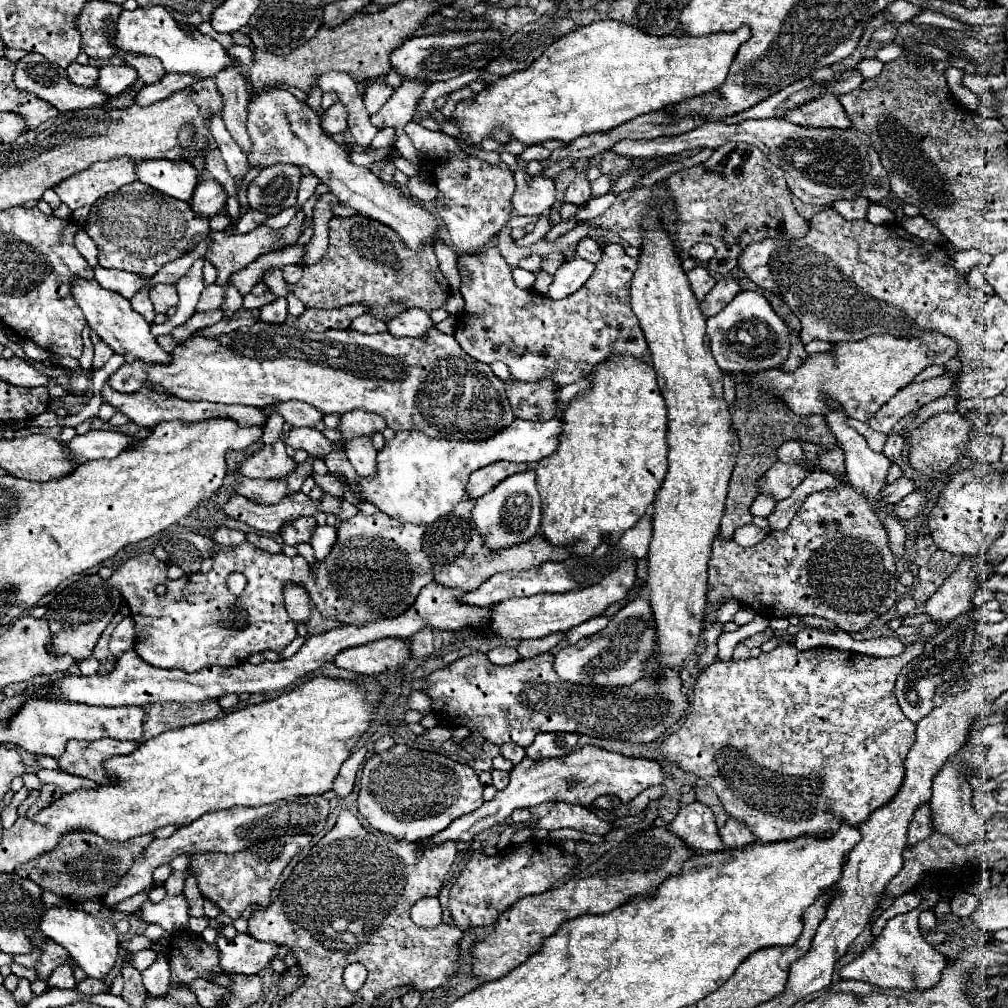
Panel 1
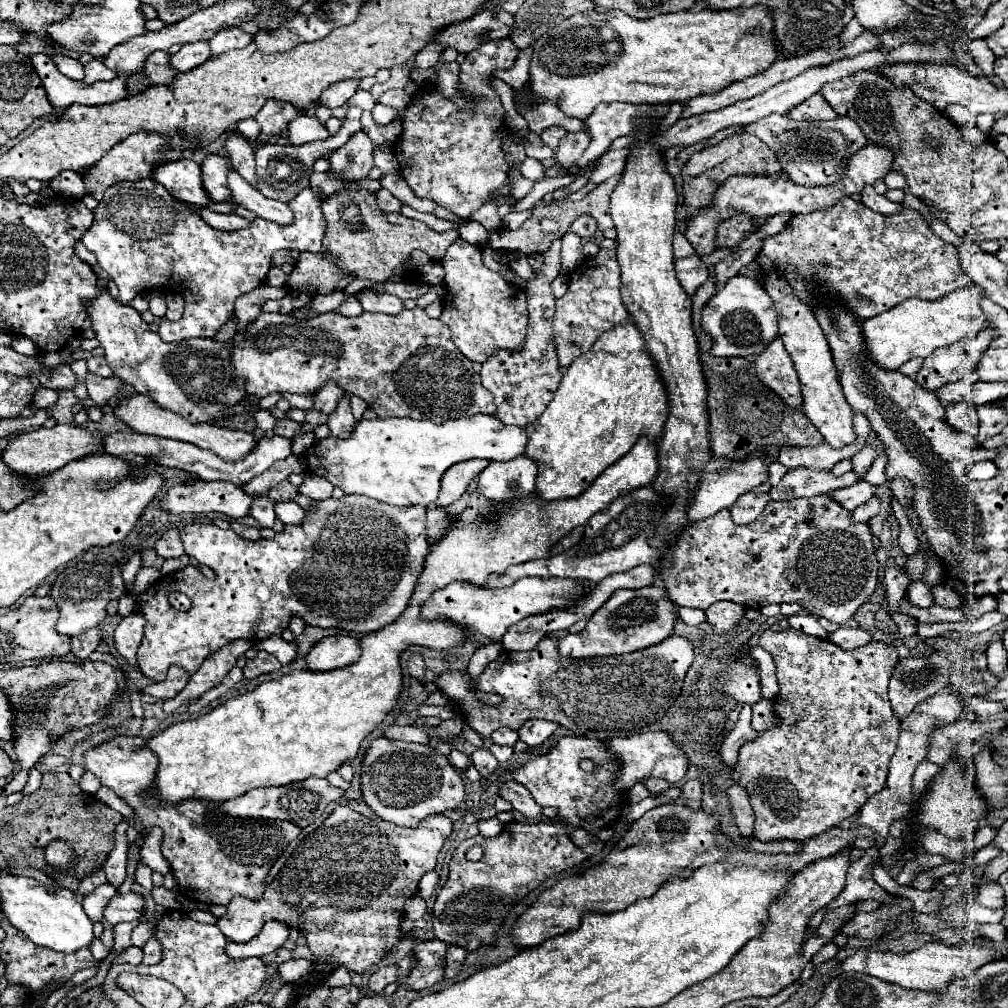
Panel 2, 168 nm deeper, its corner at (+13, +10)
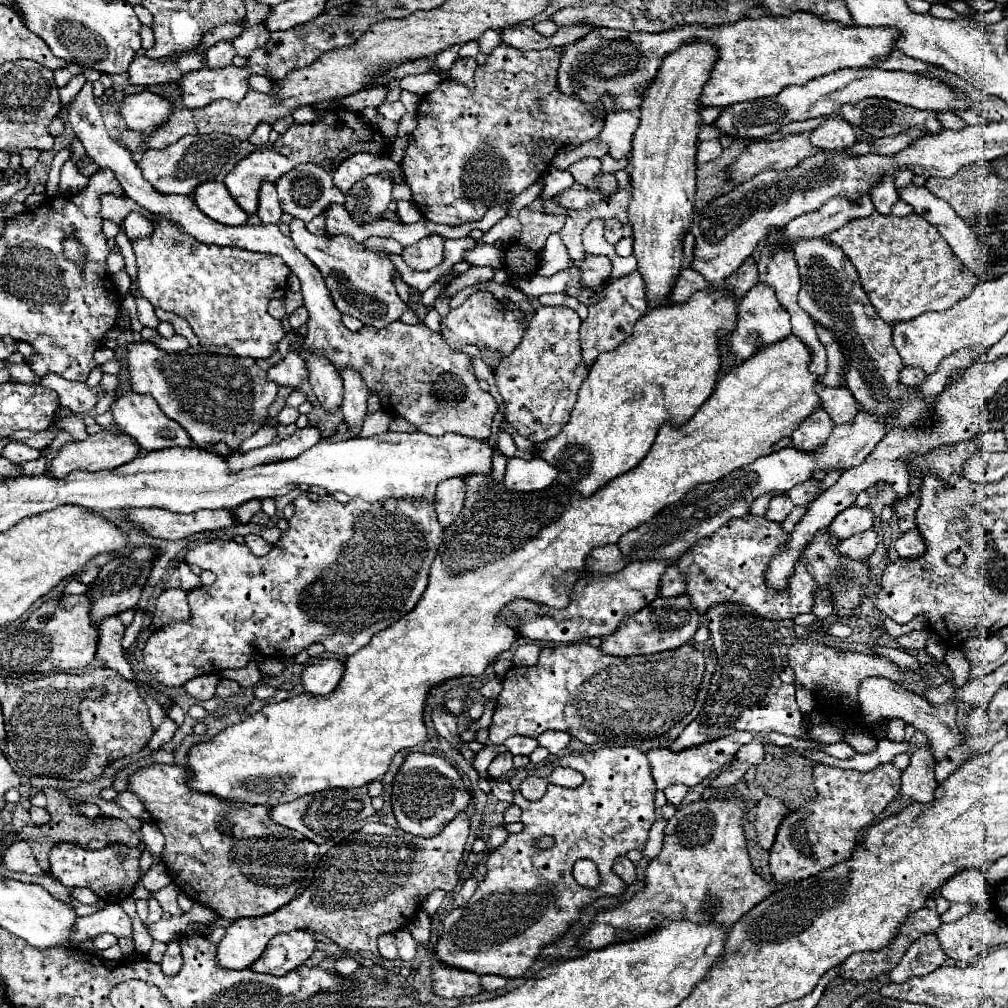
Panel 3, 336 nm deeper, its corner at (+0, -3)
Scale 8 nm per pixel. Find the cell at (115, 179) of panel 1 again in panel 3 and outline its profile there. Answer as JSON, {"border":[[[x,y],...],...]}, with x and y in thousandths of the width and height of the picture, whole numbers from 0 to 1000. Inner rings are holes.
{"border":[[[208,132],[208,134],[185,134],[177,142],[165,146],[165,148],[147,148],[137,162],[141,168],[141,174],[145,180],[149,180],[157,189],[161,191],[177,191],[177,193],[188,193],[192,188],[212,178],[222,162],[232,156],[238,150],[238,138],[232,138],[230,134],[222,132]]]}

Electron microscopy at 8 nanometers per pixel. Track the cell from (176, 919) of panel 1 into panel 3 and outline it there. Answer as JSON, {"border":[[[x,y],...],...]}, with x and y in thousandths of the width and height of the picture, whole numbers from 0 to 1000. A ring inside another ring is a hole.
{"border":[[[117,896],[103,898],[97,906],[87,910],[75,910],[69,934],[81,938],[87,932],[93,932],[101,926],[111,926],[115,930],[131,930],[131,916]]]}

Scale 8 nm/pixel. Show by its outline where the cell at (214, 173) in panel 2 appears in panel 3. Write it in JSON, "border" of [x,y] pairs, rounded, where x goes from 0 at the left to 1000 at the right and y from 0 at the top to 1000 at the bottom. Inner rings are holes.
{"border":[[[333,104],[333,108],[327,108],[319,114],[319,118],[310,122],[290,122],[288,128],[276,136],[276,140],[270,146],[258,146],[252,152],[248,152],[244,158],[240,158],[222,178],[228,193],[236,199],[236,203],[242,205],[244,211],[256,209],[256,189],[262,180],[274,182],[282,172],[288,168],[300,164],[300,162],[312,162],[321,166],[323,170],[331,170],[341,158],[353,154],[353,152],[367,152],[373,156],[383,156],[387,150],[387,140],[377,134],[377,130],[363,122],[357,112],[351,112],[339,104]]]}

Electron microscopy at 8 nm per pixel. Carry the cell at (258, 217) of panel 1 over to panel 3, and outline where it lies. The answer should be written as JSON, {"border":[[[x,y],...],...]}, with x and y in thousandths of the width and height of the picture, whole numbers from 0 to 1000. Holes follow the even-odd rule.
{"border":[[[290,217],[288,221],[292,243],[317,267],[323,285],[331,297],[331,303],[337,311],[349,313],[367,324],[383,324],[393,318],[401,309],[401,301],[391,285],[391,261],[387,259],[387,251],[367,249],[359,241],[353,241],[345,233],[333,235],[313,235],[310,233],[302,219]]]}

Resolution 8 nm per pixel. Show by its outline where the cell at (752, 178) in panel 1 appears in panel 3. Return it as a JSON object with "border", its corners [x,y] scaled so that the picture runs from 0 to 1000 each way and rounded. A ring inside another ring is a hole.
{"border":[[[804,130],[778,134],[772,140],[752,138],[724,166],[724,174],[728,182],[736,182],[758,168],[786,168],[792,160],[808,152],[810,146],[804,142]]]}

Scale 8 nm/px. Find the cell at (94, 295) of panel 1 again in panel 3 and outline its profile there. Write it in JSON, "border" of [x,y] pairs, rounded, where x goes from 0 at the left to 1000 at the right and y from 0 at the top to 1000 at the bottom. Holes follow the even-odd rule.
{"border":[[[149,338],[129,340],[127,342],[127,370],[129,382],[135,390],[145,390],[155,396],[159,406],[179,420],[192,441],[208,445],[214,439],[224,439],[224,443],[232,449],[236,441],[252,432],[266,414],[266,404],[272,400],[276,382],[264,376],[264,370],[254,362],[248,354],[236,354],[228,344],[216,342],[192,342],[181,350],[165,350],[151,342]]]}

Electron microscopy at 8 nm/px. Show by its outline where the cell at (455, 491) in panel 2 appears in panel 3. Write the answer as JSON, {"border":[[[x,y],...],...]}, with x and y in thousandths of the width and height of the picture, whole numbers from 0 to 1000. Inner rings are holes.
{"border":[[[442,475],[440,479],[435,481],[433,487],[433,495],[431,495],[431,507],[433,507],[433,515],[438,523],[444,523],[454,507],[458,505],[460,499],[460,475]]]}

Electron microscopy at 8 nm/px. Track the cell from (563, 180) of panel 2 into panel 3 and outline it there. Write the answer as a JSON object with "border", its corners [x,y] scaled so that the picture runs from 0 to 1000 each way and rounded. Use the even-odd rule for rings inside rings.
{"border":[[[601,154],[599,158],[597,158],[597,170],[605,170],[605,172],[611,172],[611,170],[615,170],[615,168],[623,168],[623,156],[619,156],[619,158],[609,158],[609,156],[605,156],[605,154]]]}

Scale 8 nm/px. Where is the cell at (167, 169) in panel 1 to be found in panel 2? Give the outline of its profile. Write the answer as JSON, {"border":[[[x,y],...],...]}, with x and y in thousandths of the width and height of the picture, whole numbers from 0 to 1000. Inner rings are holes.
{"border":[[[174,159],[174,161],[162,161],[152,167],[150,173],[152,179],[162,183],[170,194],[174,194],[180,200],[191,202],[191,204],[205,204],[207,196],[201,188],[199,181],[199,167],[191,159]]]}

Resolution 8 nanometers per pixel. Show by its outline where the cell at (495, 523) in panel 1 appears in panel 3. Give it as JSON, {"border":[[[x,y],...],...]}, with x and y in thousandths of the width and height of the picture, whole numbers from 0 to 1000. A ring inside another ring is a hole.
{"border":[[[508,453],[504,455],[500,481],[506,487],[536,487],[546,483],[554,467],[536,453]]]}

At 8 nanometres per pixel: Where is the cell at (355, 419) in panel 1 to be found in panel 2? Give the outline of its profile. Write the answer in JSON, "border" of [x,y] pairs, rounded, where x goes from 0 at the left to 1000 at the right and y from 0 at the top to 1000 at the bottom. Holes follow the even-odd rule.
{"border":[[[330,379],[326,383],[322,383],[322,387],[316,387],[311,397],[313,397],[313,407],[320,409],[320,411],[330,411],[334,401],[338,399],[338,395],[342,393],[342,389],[336,383],[330,383]]]}

